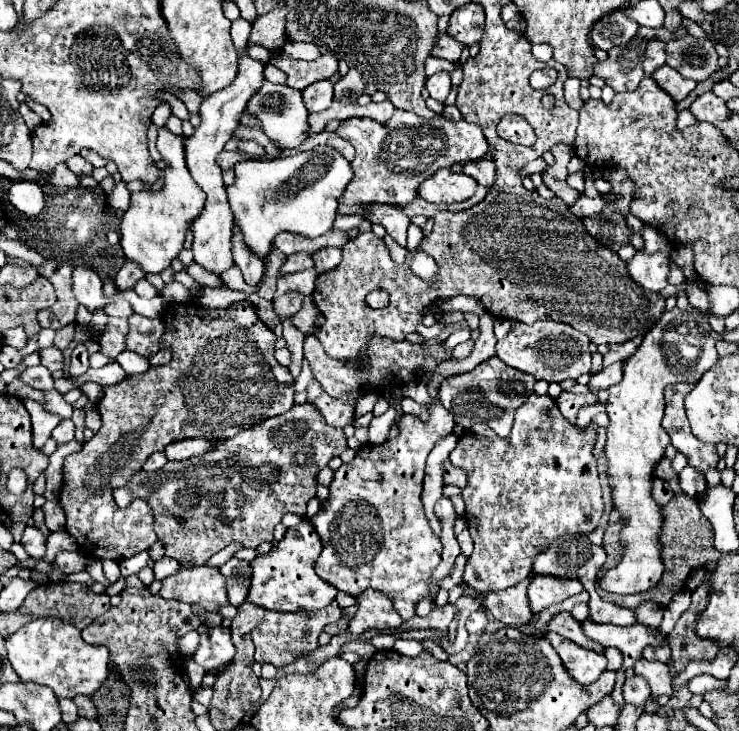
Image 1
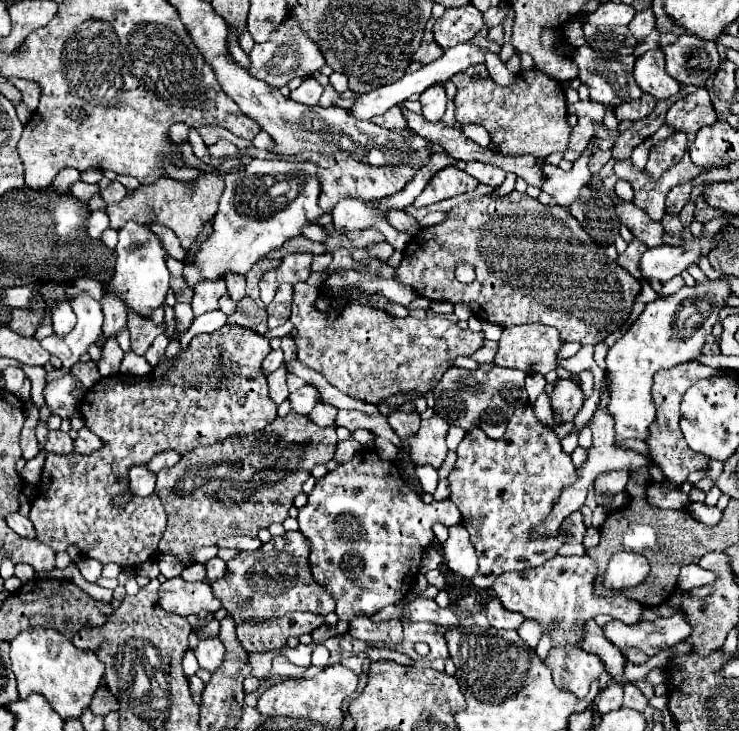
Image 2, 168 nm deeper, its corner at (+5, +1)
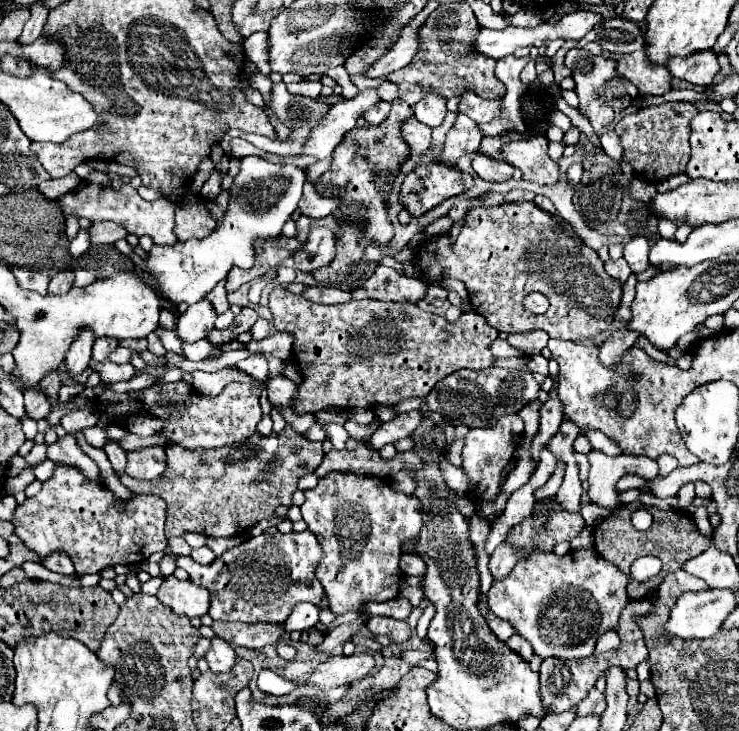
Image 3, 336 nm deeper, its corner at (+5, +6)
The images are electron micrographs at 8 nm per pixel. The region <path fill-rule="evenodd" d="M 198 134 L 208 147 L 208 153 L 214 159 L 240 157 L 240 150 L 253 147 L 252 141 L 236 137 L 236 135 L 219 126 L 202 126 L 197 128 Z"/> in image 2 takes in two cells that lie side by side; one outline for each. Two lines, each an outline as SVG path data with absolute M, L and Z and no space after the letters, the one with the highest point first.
M202 126L197 128L198 134L204 140L203 142L206 143L205 145L213 145L214 143L220 142L220 140L229 141L229 143L233 143L235 147L240 149L244 149L244 147L253 147L252 141L248 141L247 139L242 139L236 137L236 135L227 131L219 126Z
M220 140L218 143L214 143L213 145L209 145L208 153L211 158L214 159L226 159L227 157L240 157L240 148L235 147L233 143L229 143L226 140Z

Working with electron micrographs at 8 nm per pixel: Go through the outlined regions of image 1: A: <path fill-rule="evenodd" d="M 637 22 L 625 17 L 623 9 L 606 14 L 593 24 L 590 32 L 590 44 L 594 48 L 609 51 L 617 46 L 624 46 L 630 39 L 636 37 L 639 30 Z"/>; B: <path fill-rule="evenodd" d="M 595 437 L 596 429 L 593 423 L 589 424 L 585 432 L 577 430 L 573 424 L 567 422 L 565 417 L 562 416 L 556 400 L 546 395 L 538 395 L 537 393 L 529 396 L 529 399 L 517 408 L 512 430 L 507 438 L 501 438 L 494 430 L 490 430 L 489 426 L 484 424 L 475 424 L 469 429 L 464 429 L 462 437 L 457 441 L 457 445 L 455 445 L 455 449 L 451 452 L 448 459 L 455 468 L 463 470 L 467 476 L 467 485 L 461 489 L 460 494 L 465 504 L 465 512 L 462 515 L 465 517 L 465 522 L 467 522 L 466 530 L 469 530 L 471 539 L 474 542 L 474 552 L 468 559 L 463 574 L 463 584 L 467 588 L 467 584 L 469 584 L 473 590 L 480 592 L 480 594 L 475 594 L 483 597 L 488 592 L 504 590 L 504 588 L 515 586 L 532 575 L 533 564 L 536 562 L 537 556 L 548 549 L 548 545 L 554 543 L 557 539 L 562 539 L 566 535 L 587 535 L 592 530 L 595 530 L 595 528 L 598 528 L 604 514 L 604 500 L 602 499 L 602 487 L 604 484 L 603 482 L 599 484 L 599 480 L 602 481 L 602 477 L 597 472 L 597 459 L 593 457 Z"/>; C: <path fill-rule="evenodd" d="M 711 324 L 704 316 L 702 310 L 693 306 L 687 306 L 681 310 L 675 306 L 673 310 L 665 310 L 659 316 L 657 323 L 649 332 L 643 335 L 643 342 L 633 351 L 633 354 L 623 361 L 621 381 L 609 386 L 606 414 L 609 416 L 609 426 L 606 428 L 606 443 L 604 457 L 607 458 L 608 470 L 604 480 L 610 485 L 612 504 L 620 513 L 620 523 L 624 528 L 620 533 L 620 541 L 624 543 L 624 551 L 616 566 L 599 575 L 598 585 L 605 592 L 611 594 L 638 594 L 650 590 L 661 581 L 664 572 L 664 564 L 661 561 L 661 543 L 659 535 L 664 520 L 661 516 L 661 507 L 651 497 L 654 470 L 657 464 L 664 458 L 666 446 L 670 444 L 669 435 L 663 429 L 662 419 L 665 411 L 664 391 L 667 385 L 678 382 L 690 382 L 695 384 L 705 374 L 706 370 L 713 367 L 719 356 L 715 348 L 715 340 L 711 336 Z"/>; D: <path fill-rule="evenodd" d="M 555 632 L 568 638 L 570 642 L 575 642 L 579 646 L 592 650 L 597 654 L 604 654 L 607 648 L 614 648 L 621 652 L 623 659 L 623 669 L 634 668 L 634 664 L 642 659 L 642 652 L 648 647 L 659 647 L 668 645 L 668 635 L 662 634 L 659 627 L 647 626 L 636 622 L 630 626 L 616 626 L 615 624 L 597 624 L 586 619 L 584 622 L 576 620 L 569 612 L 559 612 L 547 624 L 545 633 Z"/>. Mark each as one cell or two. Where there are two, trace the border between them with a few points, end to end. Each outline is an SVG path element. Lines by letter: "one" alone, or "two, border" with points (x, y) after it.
A: one
B: one
C: one
D: two, border (582, 622), (584, 633), (606, 648)

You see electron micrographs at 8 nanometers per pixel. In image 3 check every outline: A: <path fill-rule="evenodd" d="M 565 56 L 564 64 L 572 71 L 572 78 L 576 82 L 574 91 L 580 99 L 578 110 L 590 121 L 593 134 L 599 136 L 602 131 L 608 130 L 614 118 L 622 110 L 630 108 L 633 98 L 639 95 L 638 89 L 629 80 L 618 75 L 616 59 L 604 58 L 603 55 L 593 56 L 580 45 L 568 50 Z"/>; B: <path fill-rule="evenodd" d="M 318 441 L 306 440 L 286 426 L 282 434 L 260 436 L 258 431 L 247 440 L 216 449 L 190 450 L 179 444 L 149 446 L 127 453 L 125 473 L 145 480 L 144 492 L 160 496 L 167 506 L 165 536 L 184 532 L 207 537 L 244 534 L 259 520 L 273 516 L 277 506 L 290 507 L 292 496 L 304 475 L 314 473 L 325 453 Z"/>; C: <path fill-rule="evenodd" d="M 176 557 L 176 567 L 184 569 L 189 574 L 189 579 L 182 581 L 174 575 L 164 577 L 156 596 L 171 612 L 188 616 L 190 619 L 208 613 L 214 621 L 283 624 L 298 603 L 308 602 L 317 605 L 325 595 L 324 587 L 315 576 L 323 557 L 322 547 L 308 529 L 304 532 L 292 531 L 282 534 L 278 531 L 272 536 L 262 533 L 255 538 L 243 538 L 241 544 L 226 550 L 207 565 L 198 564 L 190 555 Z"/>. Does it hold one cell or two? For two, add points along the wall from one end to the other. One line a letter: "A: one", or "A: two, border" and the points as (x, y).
A: one
B: two, border (164, 447), (165, 467), (157, 477), (149, 481)
C: two, border (188, 579), (202, 586), (208, 592), (209, 604), (207, 612)

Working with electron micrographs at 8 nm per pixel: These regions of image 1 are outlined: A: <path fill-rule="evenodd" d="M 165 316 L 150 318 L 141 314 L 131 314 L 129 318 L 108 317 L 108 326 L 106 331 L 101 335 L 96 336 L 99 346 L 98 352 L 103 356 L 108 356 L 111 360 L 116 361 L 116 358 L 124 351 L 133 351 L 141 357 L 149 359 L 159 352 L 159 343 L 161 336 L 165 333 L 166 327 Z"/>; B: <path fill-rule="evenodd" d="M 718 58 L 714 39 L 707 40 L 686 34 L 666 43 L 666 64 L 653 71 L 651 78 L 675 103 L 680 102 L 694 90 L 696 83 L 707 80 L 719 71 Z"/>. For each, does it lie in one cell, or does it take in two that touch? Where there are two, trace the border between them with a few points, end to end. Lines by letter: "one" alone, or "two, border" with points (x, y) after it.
A: two, border (128, 319), (128, 332), (125, 337), (126, 350)
B: two, border (666, 64), (681, 74), (695, 83)

